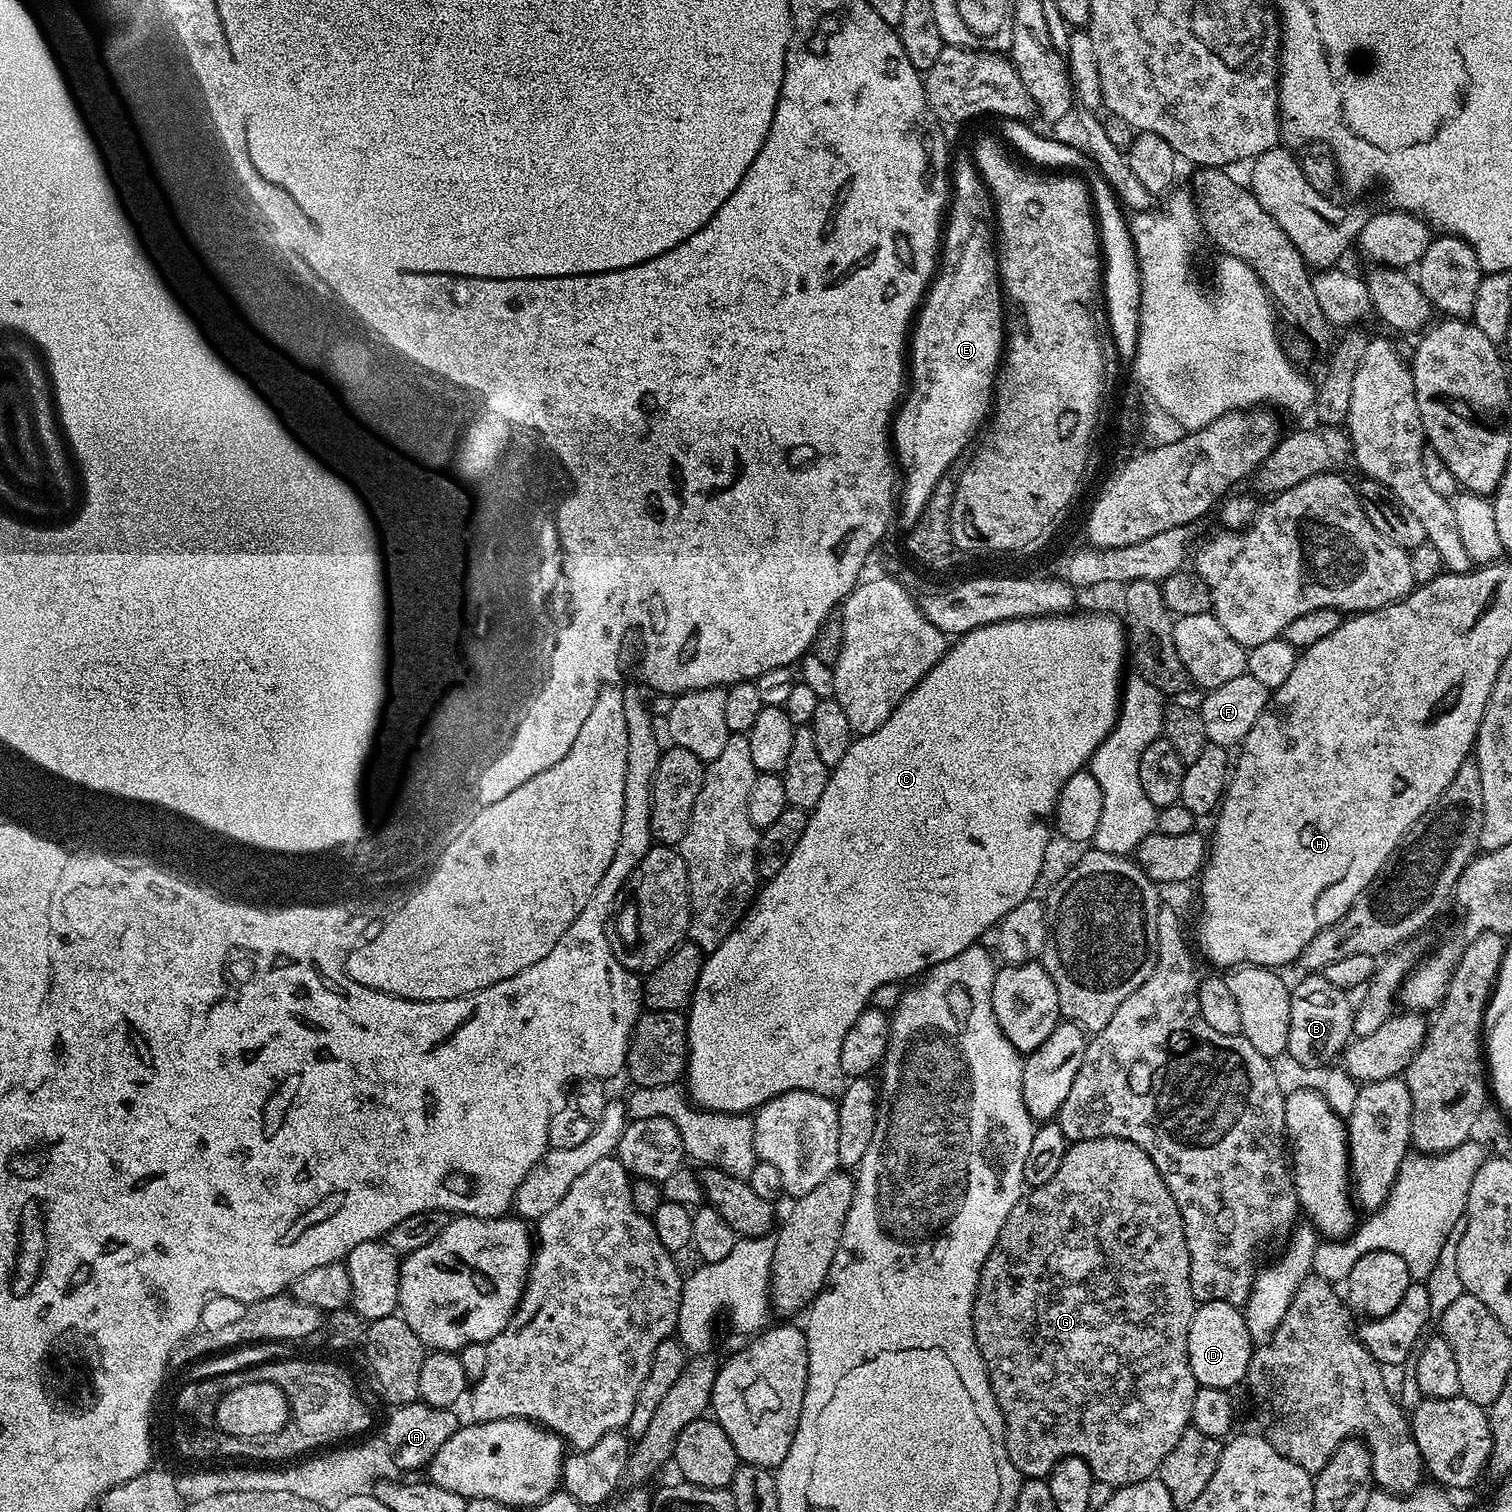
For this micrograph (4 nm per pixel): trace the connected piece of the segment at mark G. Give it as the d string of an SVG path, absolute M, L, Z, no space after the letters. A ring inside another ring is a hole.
M1090 1138L1089 1140L1078 1140L1069 1143L1066 1150L1066 1158L1062 1158L1062 1166L1058 1166L1058 1171L1054 1174L1054 1178L1050 1178L1050 1182L1046 1182L1042 1186L1025 1191L1024 1195L1020 1197L1020 1200L1014 1206L1014 1210L1010 1210L1010 1214L1006 1218L1006 1222L1002 1226L1002 1230L998 1234L998 1238L994 1242L994 1246L990 1250L990 1254L980 1271L980 1281L976 1287L976 1301L972 1311L972 1321L974 1322L974 1334L978 1342L978 1350L982 1354L984 1365L988 1371L988 1381L992 1387L992 1393L998 1402L1000 1413L1004 1415L1004 1445L1008 1451L1010 1462L1019 1470L1021 1477L1047 1477L1048 1471L1062 1458L1077 1456L1086 1461L1090 1466L1093 1480L1110 1482L1113 1490L1124 1488L1134 1482L1153 1479L1159 1473L1166 1454L1170 1454L1170 1450L1174 1450L1174 1446L1178 1446L1178 1438L1182 1438L1182 1434L1190 1427L1192 1422L1194 1394L1198 1385L1194 1374L1190 1370L1186 1338L1190 1334L1190 1318L1194 1318L1197 1303L1198 1301L1196 1301L1194 1294L1190 1290L1190 1250L1186 1246L1186 1234L1184 1233L1182 1214L1178 1210L1178 1202L1174 1198L1174 1194L1170 1194L1162 1174L1158 1174L1158 1166L1154 1166L1154 1162L1150 1162L1146 1150L1134 1146L1134 1142L1126 1142L1122 1138Z

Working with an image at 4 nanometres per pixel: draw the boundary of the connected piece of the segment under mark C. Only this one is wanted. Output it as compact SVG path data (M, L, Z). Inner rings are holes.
M1076 610L1071 614L1061 614L1059 616L1027 616L1021 620L1003 620L965 632L949 647L947 654L928 671L926 678L922 678L922 682L918 682L914 686L914 690L910 690L910 694L906 694L906 698L902 698L902 702L896 707L894 714L890 714L890 718L886 718L886 722L882 722L882 726L878 726L878 730L874 730L868 736L853 739L850 750L846 750L842 762L838 762L835 768L831 769L826 782L826 790L822 790L822 798L817 802L816 807L811 809L808 825L802 834L802 842L798 842L798 846L794 846L794 854L790 854L790 858L786 858L786 866L782 866L782 870L778 870L778 874L771 876L765 883L768 884L765 888L763 885L757 891L748 911L744 913L744 917L740 919L736 929L722 942L722 946L718 946L714 951L707 953L702 970L698 974L698 986L692 995L692 1003L686 1009L688 1022L688 1062L686 1065L686 1081L688 1080L688 1084L686 1083L686 1092L695 1107L710 1112L748 1114L763 1106L769 1095L775 1092L806 1090L807 1092L816 1092L819 1096L841 1097L846 1087L845 1075L842 1070L842 1038L846 1038L846 1030L850 1030L850 1026L854 1026L854 1022L858 1022L858 1014L862 1014L864 1009L871 1005L874 990L878 990L878 986L882 986L886 982L894 982L895 980L911 981L913 978L927 972L935 964L941 964L958 954L962 954L962 950L973 947L979 941L976 940L979 936L986 935L988 931L989 935L999 925L1003 916L1010 914L1010 910L1014 910L1014 906L1030 899L1035 893L1032 891L1035 890L1036 883L1040 880L1040 871L1044 868L1044 859L1048 856L1048 843L1051 842L1052 836L1054 837L1052 823L1056 815L1056 803L1060 797L1060 791L1075 772L1081 771L1091 761L1092 755L1098 750L1098 746L1108 737L1110 730L1116 725L1116 718L1120 714L1122 681L1126 676L1126 671L1124 672L1124 664L1126 668L1126 628L1117 617L1116 620L1112 616L1103 616L1100 612L1079 612L1079 610Z

